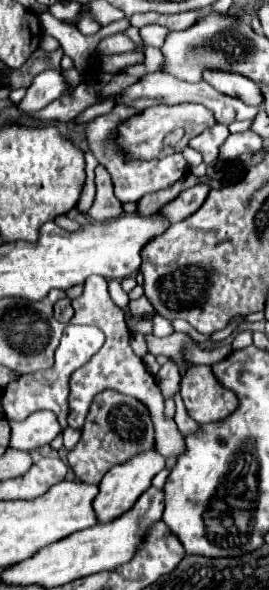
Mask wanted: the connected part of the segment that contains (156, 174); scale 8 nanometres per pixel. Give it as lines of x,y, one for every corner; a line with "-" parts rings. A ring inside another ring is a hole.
116,104
112,108
112,112
108,112
104,116
98,116
98,118
94,118
94,120
90,120
86,124
86,142
88,142
88,148
92,150
92,154
96,156
96,160
100,164
104,164
106,170
112,174
114,194
116,194
116,198
120,202
138,202
144,194
168,188
168,186
172,186
176,180
180,180
186,174
186,160
182,158
182,154
172,154
168,158
150,160
150,162
124,158
120,146
114,142
116,140
114,138
114,130
118,130
118,126
124,120
128,120
130,116
136,116
136,114
140,114
140,110
136,110
132,106
126,106
126,104

